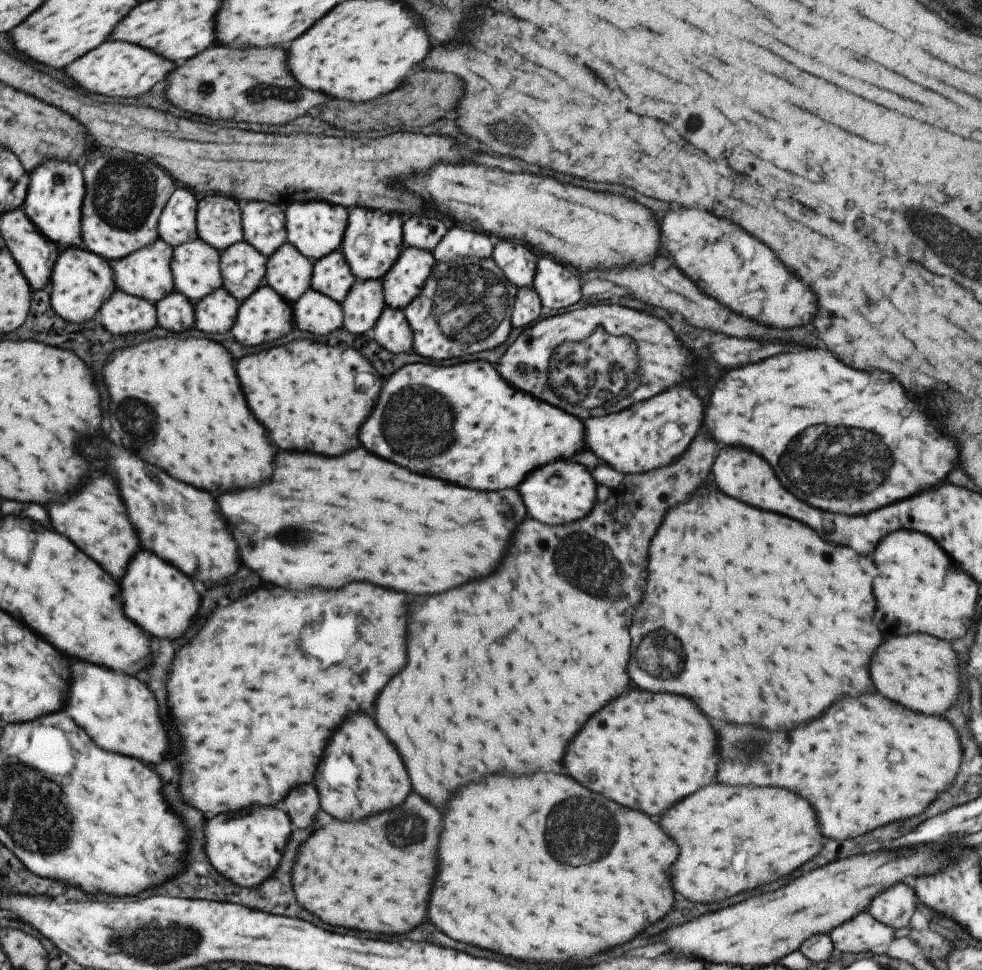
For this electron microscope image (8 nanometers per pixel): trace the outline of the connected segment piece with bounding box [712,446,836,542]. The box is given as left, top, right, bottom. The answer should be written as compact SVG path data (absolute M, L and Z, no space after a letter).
M724 446L718 454L718 458L714 461L712 465L712 472L714 472L714 478L718 488L732 496L732 498L738 498L746 504L752 504L752 506L758 506L758 508L764 508L764 510L772 510L772 512L778 512L778 514L784 514L784 516L790 516L790 518L796 518L804 524L808 524L810 528L816 528L816 532L820 532L820 536L824 536L824 540L828 542L836 542L832 540L834 536L828 534L826 530L822 530L822 522L826 518L824 512L804 504L802 500L798 500L796 496L792 496L788 490L782 488L782 484L778 482L774 470L770 468L770 464L760 458L758 454L746 450L746 448L730 448L730 446Z

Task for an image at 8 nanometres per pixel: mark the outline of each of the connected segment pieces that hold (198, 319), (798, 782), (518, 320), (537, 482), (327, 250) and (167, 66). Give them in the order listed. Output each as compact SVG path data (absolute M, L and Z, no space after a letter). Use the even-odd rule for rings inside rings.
M220 287L192 304L195 306L195 327L208 334L222 334L234 326L240 301Z
M880 694L844 698L820 720L792 732L768 732L752 726L720 726L720 768L718 782L742 786L782 786L804 796L820 816L822 834L848 840L872 832L896 820L922 814L942 792L946 792L962 762L962 744L956 728L938 716L924 716L890 702Z
M508 280L508 292L510 292L510 296L515 298L510 315L513 328L530 326L534 320L540 318L543 304L534 288L518 288Z
M558 460L556 464L546 464L544 468L536 468L528 480L524 480L518 490L522 494L528 514L544 524L563 525L574 523L586 518L596 506L596 488L598 484L591 472L582 464L576 464L572 460ZM550 476L560 476L562 484L550 484Z
M326 202L292 204L284 209L286 215L287 241L313 262L341 248L348 226L348 212L342 206Z
M108 39L78 58L76 62L72 62L68 68L64 68L64 72L88 92L98 92L98 94L118 96L118 98L132 98L132 96L146 94L150 88L154 88L158 80L166 78L166 74L172 70L172 64L175 63L147 48Z

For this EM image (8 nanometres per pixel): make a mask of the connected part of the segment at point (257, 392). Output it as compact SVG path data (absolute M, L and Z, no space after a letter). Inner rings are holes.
M296 340L290 344L264 350L260 354L246 356L238 362L236 374L244 388L248 406L252 408L254 416L268 428L268 434L278 448L296 450L296 452L312 452L320 456L340 456L346 450L360 446L358 442L360 426L370 416L372 406L376 404L380 396L380 388L382 388L380 374L354 348L348 348L348 346L332 348L328 344L308 342L308 340ZM360 374L374 376L374 386L368 390L356 388L356 378Z

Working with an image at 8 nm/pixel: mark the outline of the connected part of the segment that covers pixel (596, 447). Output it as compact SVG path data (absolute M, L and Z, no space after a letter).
M672 388L618 414L586 420L586 444L601 462L625 475L645 473L678 460L698 434L702 418L702 400L688 388Z

